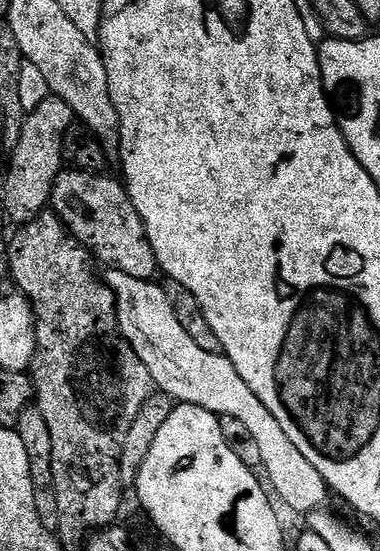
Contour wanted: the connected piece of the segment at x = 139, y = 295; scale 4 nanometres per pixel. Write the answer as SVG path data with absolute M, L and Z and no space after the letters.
M108 270L106 274L105 282L110 285L119 306L119 327L137 357L141 357L145 369L149 369L152 384L179 403L197 405L214 415L228 415L237 417L237 421L245 421L245 425L249 425L249 433L253 433L257 445L261 445L262 470L267 471L266 482L277 499L279 494L278 502L302 513L320 510L329 496L326 481L317 469L313 469L313 465L309 465L307 458L297 450L297 445L289 441L277 417L261 405L257 393L241 381L241 373L233 369L227 356L207 353L193 341L178 321L174 305L158 282L129 277L129 273L120 271Z

